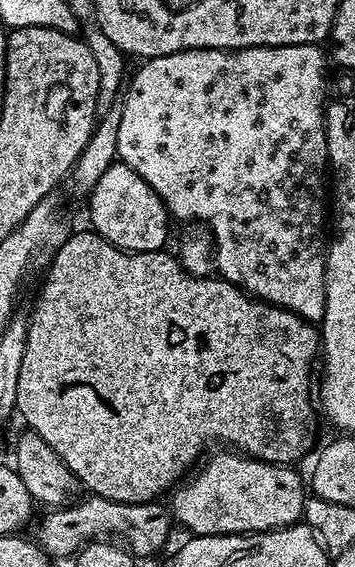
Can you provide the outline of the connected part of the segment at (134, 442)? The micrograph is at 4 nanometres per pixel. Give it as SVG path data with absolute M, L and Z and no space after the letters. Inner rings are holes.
M93 229L75 230L45 269L46 280L38 291L34 312L28 315L26 324L24 361L20 364L20 382L16 385L16 411L19 416L22 414L29 430L40 433L40 437L44 437L44 441L60 453L64 465L76 473L87 492L117 503L153 503L159 498L157 495L165 496L203 458L202 450L213 443L222 443L218 445L265 463L294 465L297 459L305 457L306 450L314 443L314 431L310 428L314 423L314 411L310 408L310 374L314 367L316 371L316 360L320 355L320 331L310 320L301 319L294 311L284 307L263 303L242 290L237 301L230 303L226 309L230 317L222 319L222 343L190 343L184 349L166 349L154 339L140 339L132 343L132 337L120 327L120 317L116 315L116 285L126 285L126 275L142 277L144 251L122 251Z

